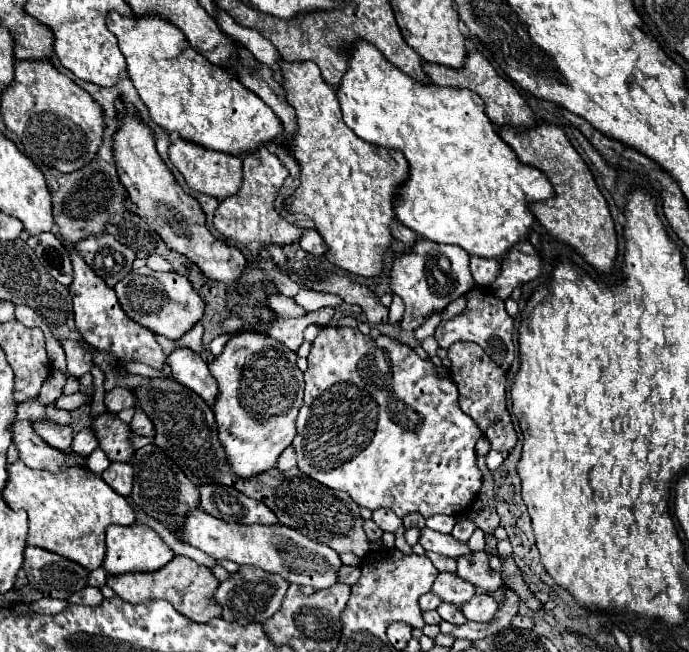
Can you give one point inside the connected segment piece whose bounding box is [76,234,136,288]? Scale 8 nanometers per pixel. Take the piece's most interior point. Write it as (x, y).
(104, 254)

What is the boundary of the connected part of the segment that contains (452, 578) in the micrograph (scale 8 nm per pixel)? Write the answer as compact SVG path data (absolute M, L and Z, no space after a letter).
M440 572L432 586L432 592L438 594L444 602L462 606L462 602L468 602L474 596L474 586L468 584L466 580L458 578L456 574Z

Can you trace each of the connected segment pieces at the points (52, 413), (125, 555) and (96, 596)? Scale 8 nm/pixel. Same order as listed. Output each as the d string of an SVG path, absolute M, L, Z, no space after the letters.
M50 404L50 406L46 408L46 412L48 412L48 418L50 418L50 420L54 418L54 422L60 424L60 426L70 426L70 424L74 422L74 418L72 418L70 412L66 412L66 410L56 410L54 404Z
M144 524L130 526L108 526L106 530L106 558L104 570L108 574L126 574L126 572L154 572L160 566L166 566L174 558L174 552L162 542L162 538Z
M84 588L80 592L74 592L68 602L70 604L88 604L88 606L98 606L104 600L104 596L100 594L98 588Z

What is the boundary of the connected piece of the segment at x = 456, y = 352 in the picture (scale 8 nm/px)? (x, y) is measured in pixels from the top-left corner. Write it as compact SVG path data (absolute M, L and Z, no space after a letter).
M470 342L452 344L448 348L448 358L452 362L450 376L454 378L458 392L460 392L458 404L470 418L474 418L474 422L478 424L480 432L490 442L490 446L502 454L508 454L516 446L518 436L514 432L512 418L506 410L506 390L504 390L506 374L504 374L504 370L498 368L478 344L470 344Z

